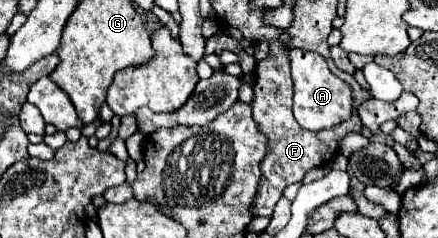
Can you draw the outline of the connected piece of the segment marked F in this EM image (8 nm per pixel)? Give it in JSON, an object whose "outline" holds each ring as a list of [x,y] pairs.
{"outline":[[[271,44],[269,58],[259,62],[259,68],[255,72],[257,82],[253,86],[255,100],[253,100],[253,120],[257,122],[257,128],[267,138],[267,154],[261,160],[261,180],[257,188],[257,196],[253,200],[253,216],[273,216],[273,208],[277,200],[283,196],[285,186],[293,182],[301,182],[303,176],[315,168],[325,166],[331,158],[337,156],[339,142],[349,132],[361,132],[361,120],[351,116],[343,124],[337,124],[335,128],[321,130],[321,132],[309,132],[301,128],[293,116],[293,80],[291,80],[291,68],[287,60],[287,48],[283,44]]]}

